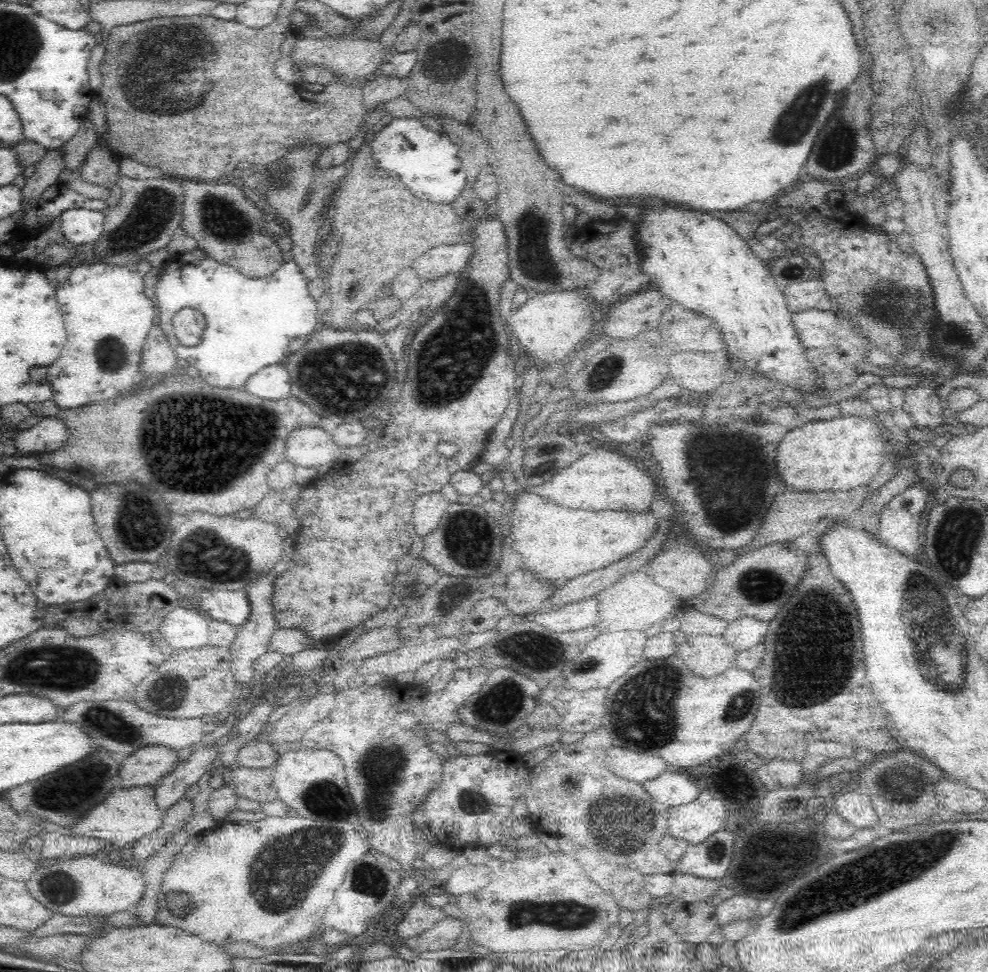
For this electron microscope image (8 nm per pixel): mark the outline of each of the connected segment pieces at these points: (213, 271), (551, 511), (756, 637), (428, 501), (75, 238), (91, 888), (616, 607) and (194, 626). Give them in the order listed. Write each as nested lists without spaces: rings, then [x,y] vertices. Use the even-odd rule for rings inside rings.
[[[209,255],[206,257],[206,260],[196,260],[196,262],[182,262],[182,260],[178,259],[178,257],[173,257],[168,262],[166,262],[160,270],[160,275],[162,276],[161,280],[158,282],[158,286],[156,286],[156,300],[160,300],[156,305],[157,309],[157,320],[159,326],[163,329],[164,335],[166,335],[166,339],[168,339],[168,343],[172,350],[174,350],[177,358],[184,363],[188,363],[188,366],[194,366],[198,369],[200,374],[200,378],[204,380],[204,382],[208,382],[208,384],[212,384],[212,386],[220,386],[220,388],[242,388],[244,386],[244,382],[248,378],[252,376],[252,374],[256,374],[261,368],[272,366],[278,364],[284,356],[286,356],[286,350],[291,346],[288,346],[294,338],[298,338],[298,336],[302,336],[302,338],[306,339],[306,336],[310,336],[316,330],[316,324],[318,324],[318,320],[320,317],[316,315],[318,302],[314,301],[314,299],[309,295],[310,291],[308,289],[308,281],[304,279],[304,274],[300,271],[300,268],[296,263],[288,262],[282,264],[282,267],[278,268],[276,272],[272,275],[269,275],[266,278],[254,278],[254,280],[244,280],[244,276],[240,274],[237,268],[233,264],[226,263],[220,264],[219,261],[216,261]],[[182,308],[194,308],[194,310],[200,310],[202,314],[204,314],[204,318],[208,320],[208,328],[204,329],[204,334],[202,334],[202,340],[200,340],[200,344],[194,347],[180,346],[180,342],[176,340],[176,336],[174,333],[174,329],[172,328],[172,317],[178,312],[178,310],[182,310]]]
[[[523,491],[516,496],[516,501],[510,504],[510,524],[514,526],[512,550],[520,554],[523,560],[523,568],[534,573],[538,578],[546,583],[559,583],[564,578],[576,578],[578,574],[590,572],[604,568],[626,555],[636,552],[646,544],[654,534],[656,534],[657,519],[652,511],[644,511],[644,514],[634,514],[634,512],[580,512],[580,510],[568,510],[556,504],[548,504],[536,494],[528,494]]]
[[[738,618],[736,622],[732,622],[730,626],[726,627],[726,632],[723,640],[726,640],[726,644],[734,646],[738,652],[742,650],[748,650],[760,644],[764,640],[768,632],[768,626],[765,622],[758,622],[754,618]]]
[[[440,491],[419,496],[412,506],[412,519],[419,536],[426,536],[438,528],[451,502]]]
[[[84,208],[62,213],[62,233],[72,244],[96,242],[104,231],[104,214]]]
[[[82,853],[80,858],[63,858],[40,865],[28,880],[28,893],[53,913],[66,916],[86,914],[111,915],[133,909],[142,896],[146,881],[139,864],[131,867],[104,864],[99,859]]]
[[[632,572],[596,596],[600,610],[598,610],[595,626],[602,633],[644,632],[645,638],[654,637],[663,632],[660,622],[666,620],[670,616],[670,610],[676,608],[676,597],[681,596],[670,593],[670,590],[668,592],[662,590],[662,586],[656,586],[650,576],[642,572]]]
[[[185,602],[182,606],[169,612],[162,619],[158,630],[166,643],[173,648],[174,652],[178,652],[182,649],[193,652],[195,649],[209,645],[208,617],[188,602]]]

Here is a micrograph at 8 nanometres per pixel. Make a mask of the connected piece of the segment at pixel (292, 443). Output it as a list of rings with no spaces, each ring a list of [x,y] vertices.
[[[318,426],[298,428],[288,440],[286,458],[292,464],[306,468],[330,464],[340,458],[340,448],[332,442],[332,438],[331,433],[326,434],[326,431]]]

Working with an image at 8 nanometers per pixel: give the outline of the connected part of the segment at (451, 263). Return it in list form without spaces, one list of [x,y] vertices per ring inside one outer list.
[[[468,238],[454,245],[439,245],[419,256],[412,268],[422,281],[432,281],[449,273],[459,275],[468,267],[472,252],[474,247]]]

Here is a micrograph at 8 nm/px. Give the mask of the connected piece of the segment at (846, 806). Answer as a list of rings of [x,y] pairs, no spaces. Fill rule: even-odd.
[[[848,792],[848,794],[838,796],[834,804],[836,804],[836,810],[840,812],[840,816],[844,816],[856,828],[872,828],[878,822],[868,795]]]

